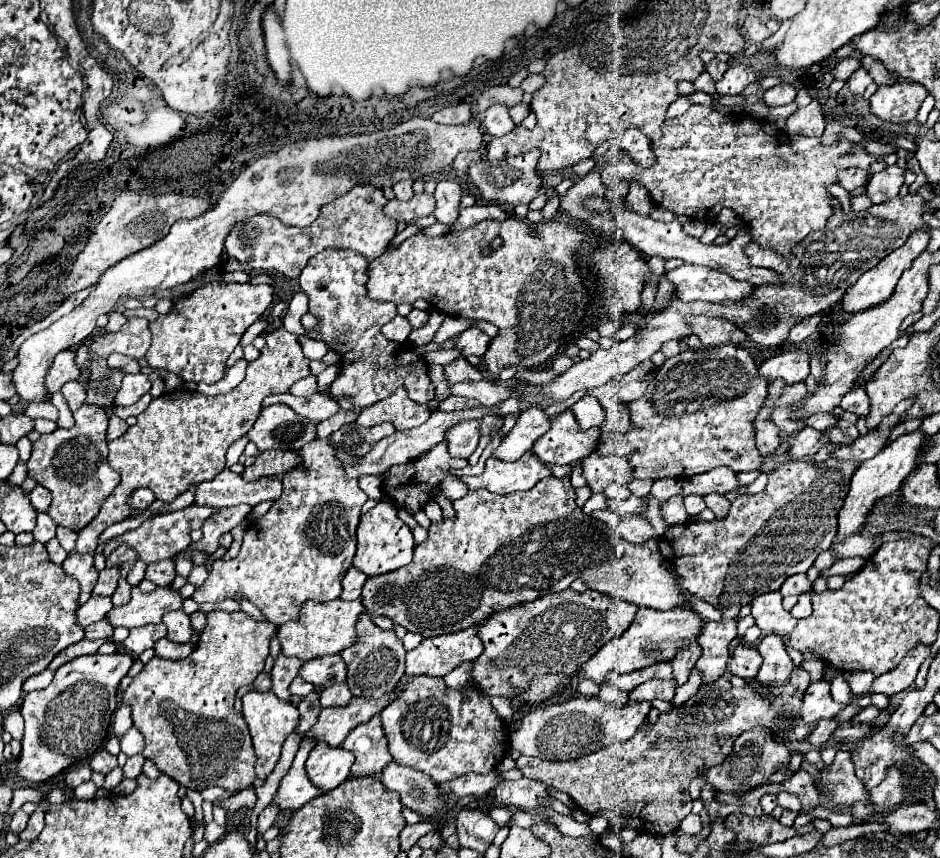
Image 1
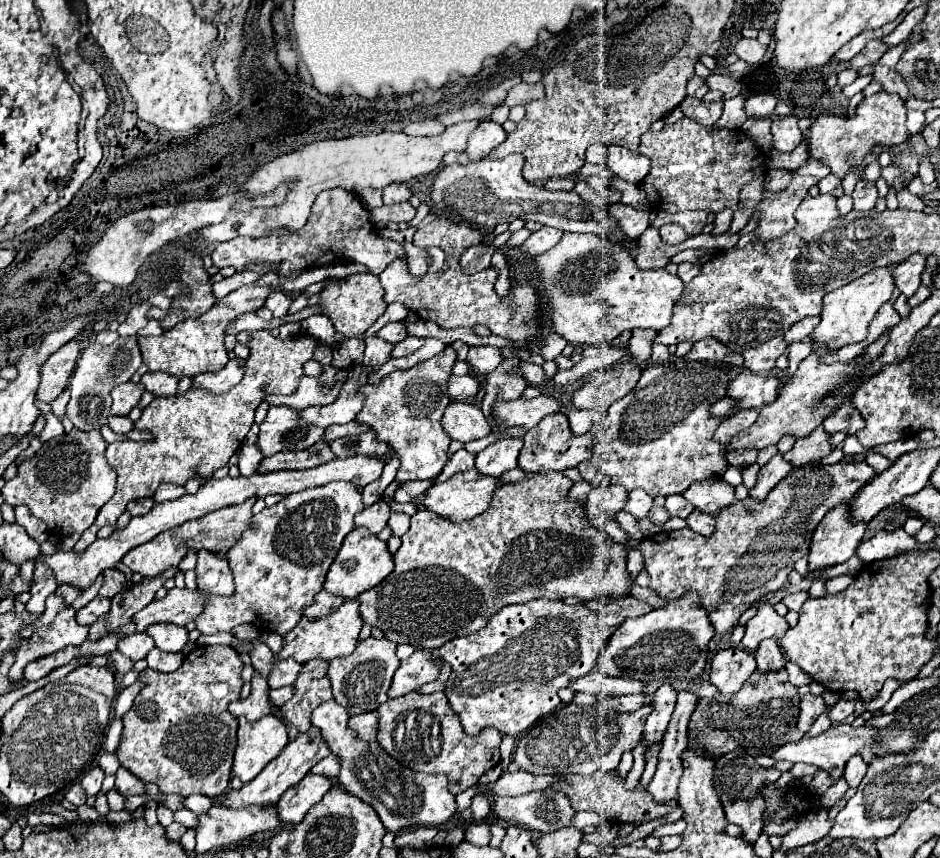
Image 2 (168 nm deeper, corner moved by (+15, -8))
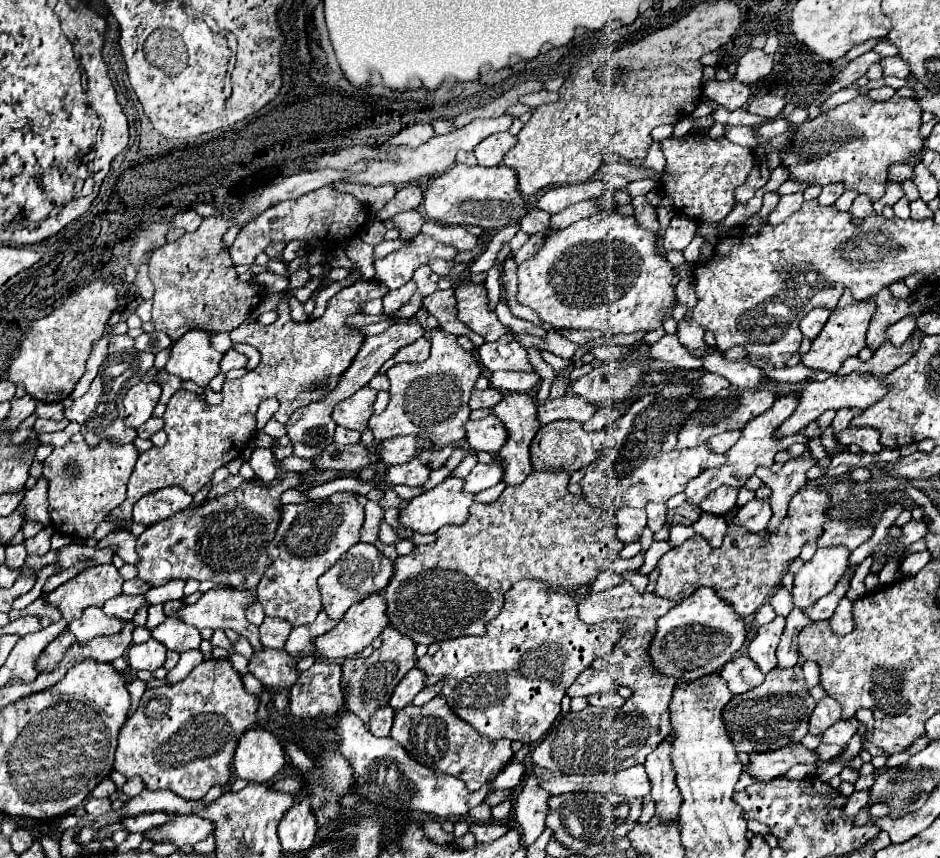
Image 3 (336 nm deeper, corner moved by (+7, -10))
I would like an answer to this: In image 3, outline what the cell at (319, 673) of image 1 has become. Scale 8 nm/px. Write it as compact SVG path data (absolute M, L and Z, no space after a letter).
M264 649L260 653L254 653L254 657L250 659L250 673L274 693L290 689L300 677L294 659L288 657L286 651L276 649Z

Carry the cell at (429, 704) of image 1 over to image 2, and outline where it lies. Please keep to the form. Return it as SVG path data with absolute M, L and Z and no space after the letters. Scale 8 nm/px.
M412 691L400 699L390 699L380 705L378 715L378 743L412 771L448 775L448 789L454 795L476 785L488 769L500 763L502 735L496 733L496 729L486 729L484 733L480 733L480 737L468 737L442 691L430 695Z

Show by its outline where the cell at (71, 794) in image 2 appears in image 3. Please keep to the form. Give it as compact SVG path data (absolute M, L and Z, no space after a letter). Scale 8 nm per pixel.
M92 797L86 799L84 809L86 809L90 815L94 815L94 817L112 811L112 809L110 809L110 799L92 799Z

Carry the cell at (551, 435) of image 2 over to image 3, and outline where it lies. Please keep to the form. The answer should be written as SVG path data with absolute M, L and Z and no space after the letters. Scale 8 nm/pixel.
M552 421L536 433L536 437L530 443L530 461L532 469L536 471L568 471L574 473L582 467L588 467L602 449L604 443L604 429L596 433L586 433L582 429L582 423L576 421Z

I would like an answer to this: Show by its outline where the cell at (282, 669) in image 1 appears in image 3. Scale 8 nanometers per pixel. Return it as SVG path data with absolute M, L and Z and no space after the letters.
M212 587L210 591L206 591L196 603L188 605L184 603L176 613L174 617L196 627L196 629L204 629L204 627L210 627L210 629L234 629L236 633L240 633L242 637L246 637L252 645L254 651L262 651L264 645L260 643L260 637L258 637L258 627L248 623L246 617L244 617L244 609L256 601L256 593L254 591L228 591L228 589L222 589L222 587Z

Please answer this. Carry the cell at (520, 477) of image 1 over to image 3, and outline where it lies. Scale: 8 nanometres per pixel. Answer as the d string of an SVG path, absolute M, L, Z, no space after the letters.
M448 477L442 483L438 483L434 489L410 499L404 513L400 513L400 523L404 527L410 527L420 533L436 533L444 525L464 525L470 515L470 505L474 503L474 495L468 495L462 491L464 479Z

